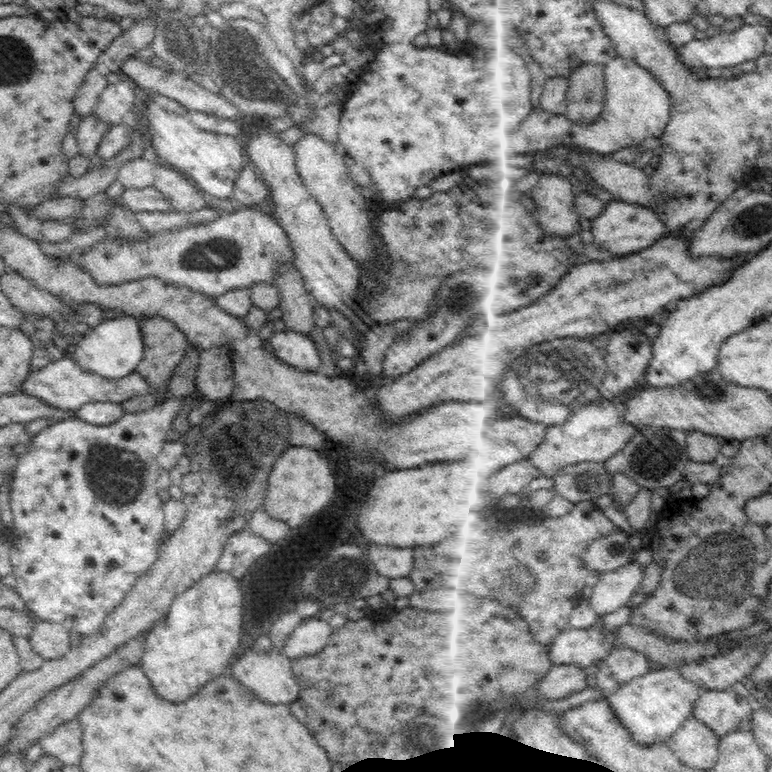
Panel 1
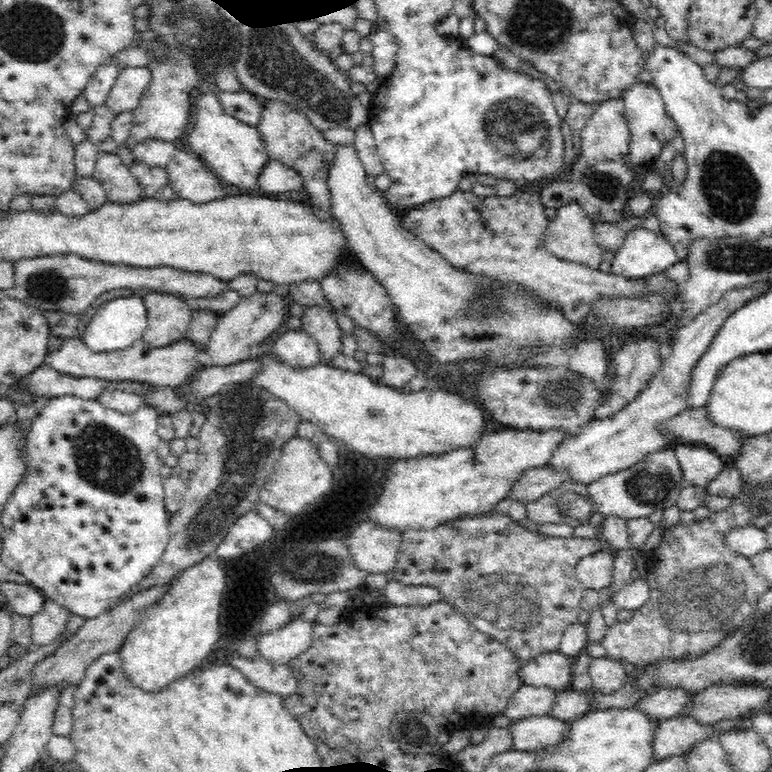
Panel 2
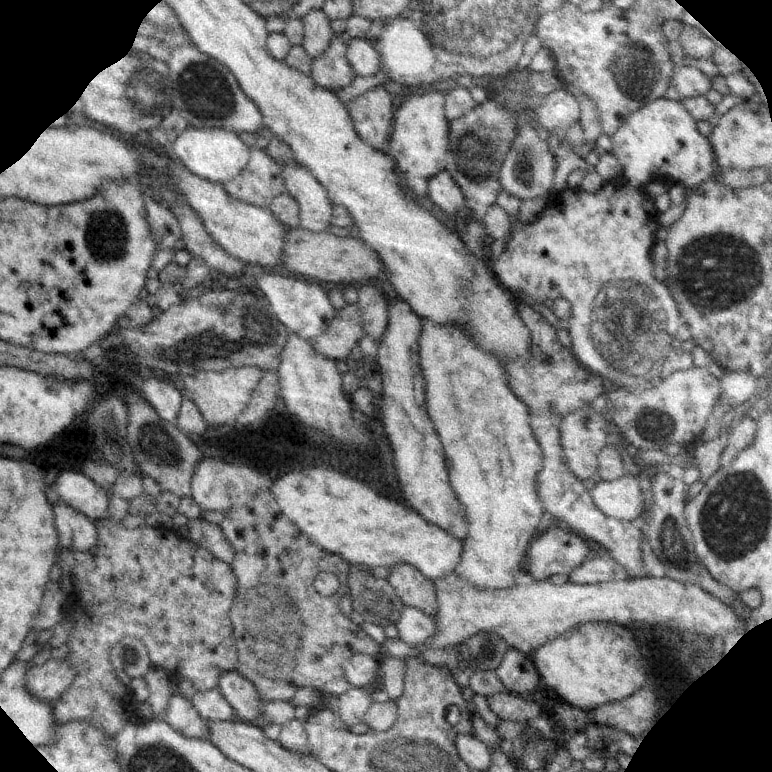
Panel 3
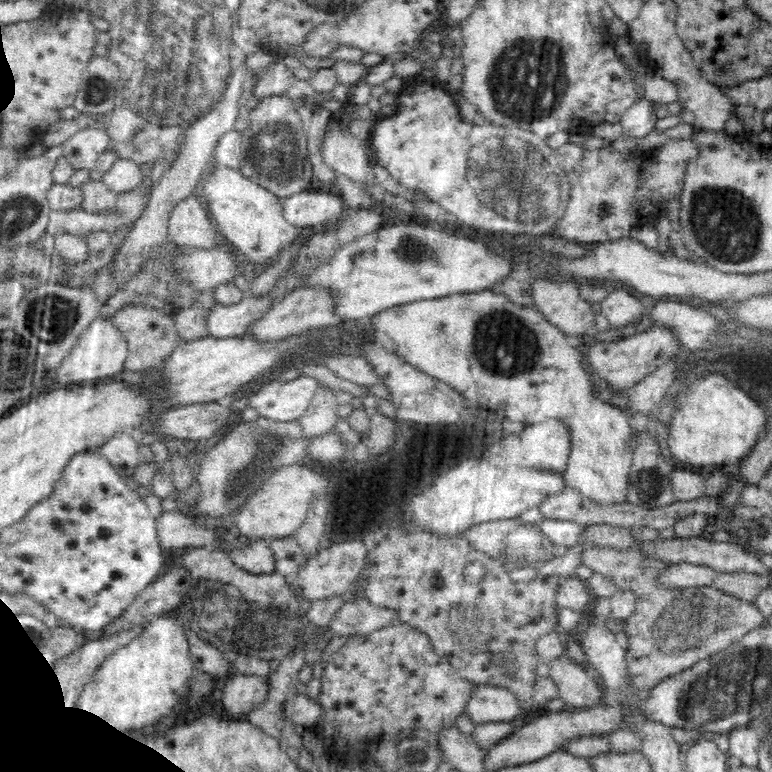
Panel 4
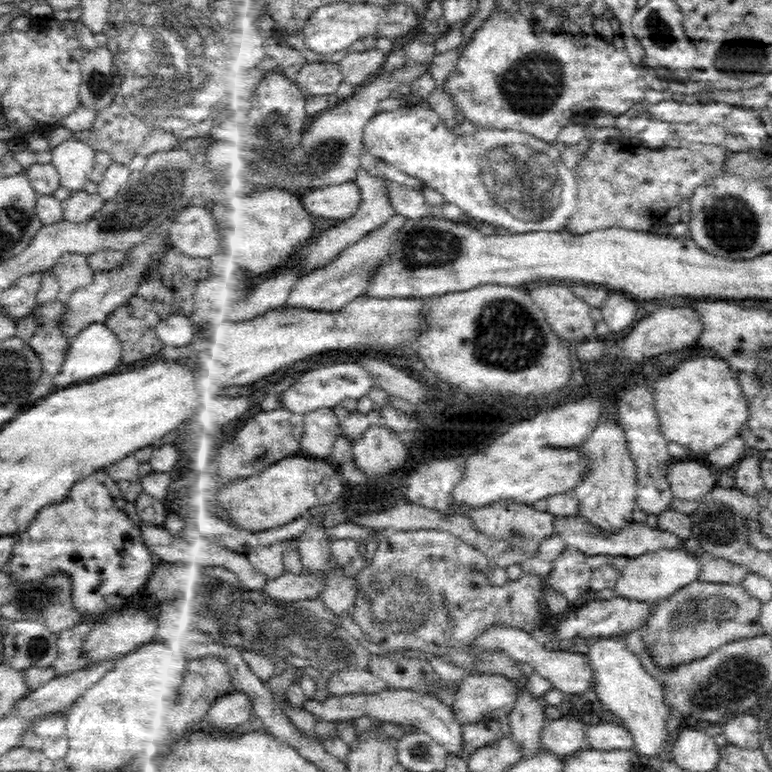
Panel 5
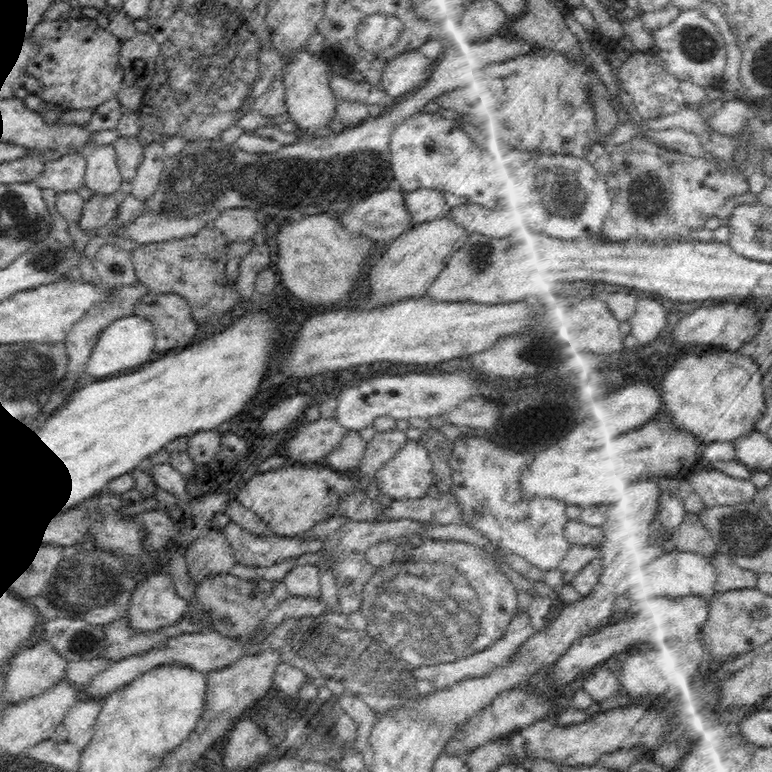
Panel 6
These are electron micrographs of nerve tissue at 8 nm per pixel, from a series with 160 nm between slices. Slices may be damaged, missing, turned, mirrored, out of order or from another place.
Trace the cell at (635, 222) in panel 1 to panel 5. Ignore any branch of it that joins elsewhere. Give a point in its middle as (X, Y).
(619, 312)

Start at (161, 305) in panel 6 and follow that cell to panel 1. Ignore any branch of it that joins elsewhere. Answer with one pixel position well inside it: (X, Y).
(165, 346)

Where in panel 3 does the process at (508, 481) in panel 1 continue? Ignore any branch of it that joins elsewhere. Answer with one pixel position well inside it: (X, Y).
(413, 589)

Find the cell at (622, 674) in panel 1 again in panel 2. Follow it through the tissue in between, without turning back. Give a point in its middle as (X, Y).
(608, 676)

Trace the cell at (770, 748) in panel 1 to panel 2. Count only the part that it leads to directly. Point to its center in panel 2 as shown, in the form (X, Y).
(749, 756)

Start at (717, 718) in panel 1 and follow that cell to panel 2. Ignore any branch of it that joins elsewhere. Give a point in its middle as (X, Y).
(675, 737)

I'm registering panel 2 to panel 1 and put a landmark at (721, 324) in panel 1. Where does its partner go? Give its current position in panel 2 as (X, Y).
(729, 354)

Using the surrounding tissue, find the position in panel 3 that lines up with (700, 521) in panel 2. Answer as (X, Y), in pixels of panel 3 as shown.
(469, 717)

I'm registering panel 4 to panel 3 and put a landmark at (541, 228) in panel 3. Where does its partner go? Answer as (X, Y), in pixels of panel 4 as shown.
(376, 165)

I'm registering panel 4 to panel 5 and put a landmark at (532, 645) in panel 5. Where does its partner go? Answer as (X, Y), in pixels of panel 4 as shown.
(531, 652)

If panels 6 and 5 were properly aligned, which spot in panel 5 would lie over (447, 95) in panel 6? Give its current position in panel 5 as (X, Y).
(409, 83)

